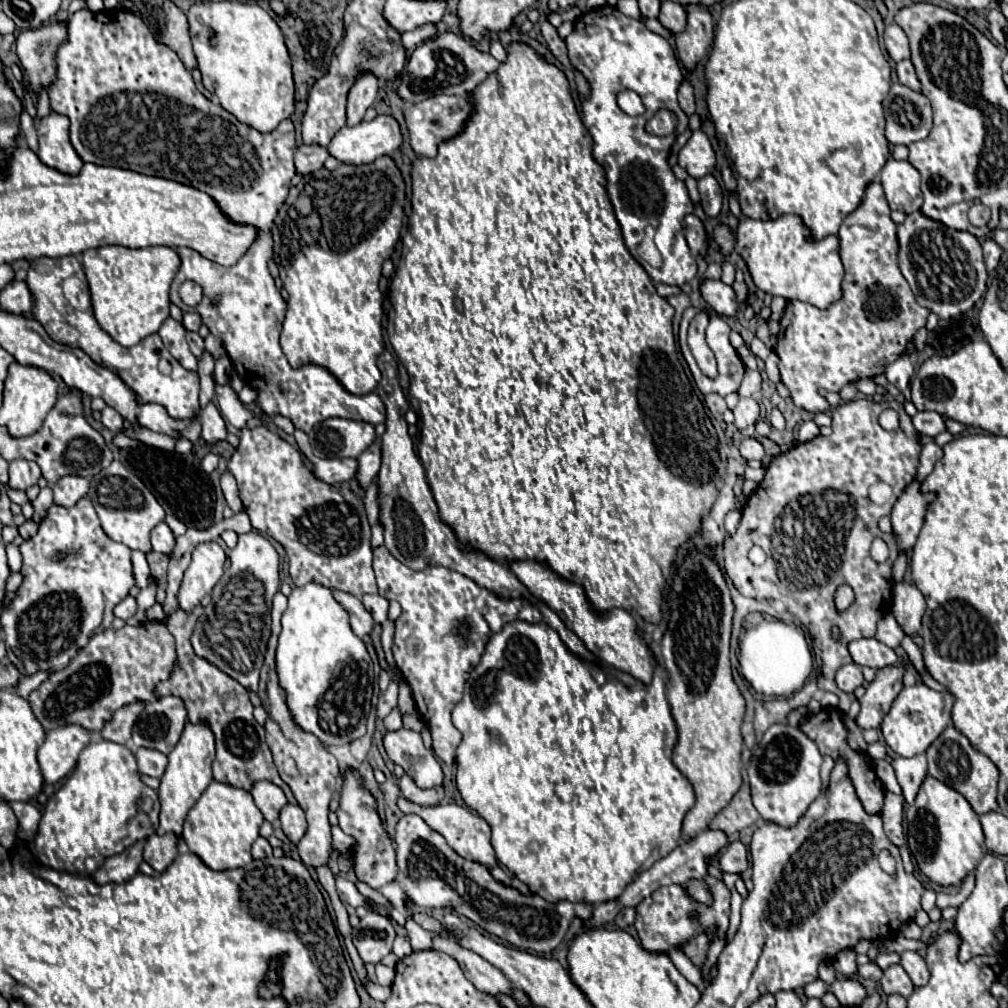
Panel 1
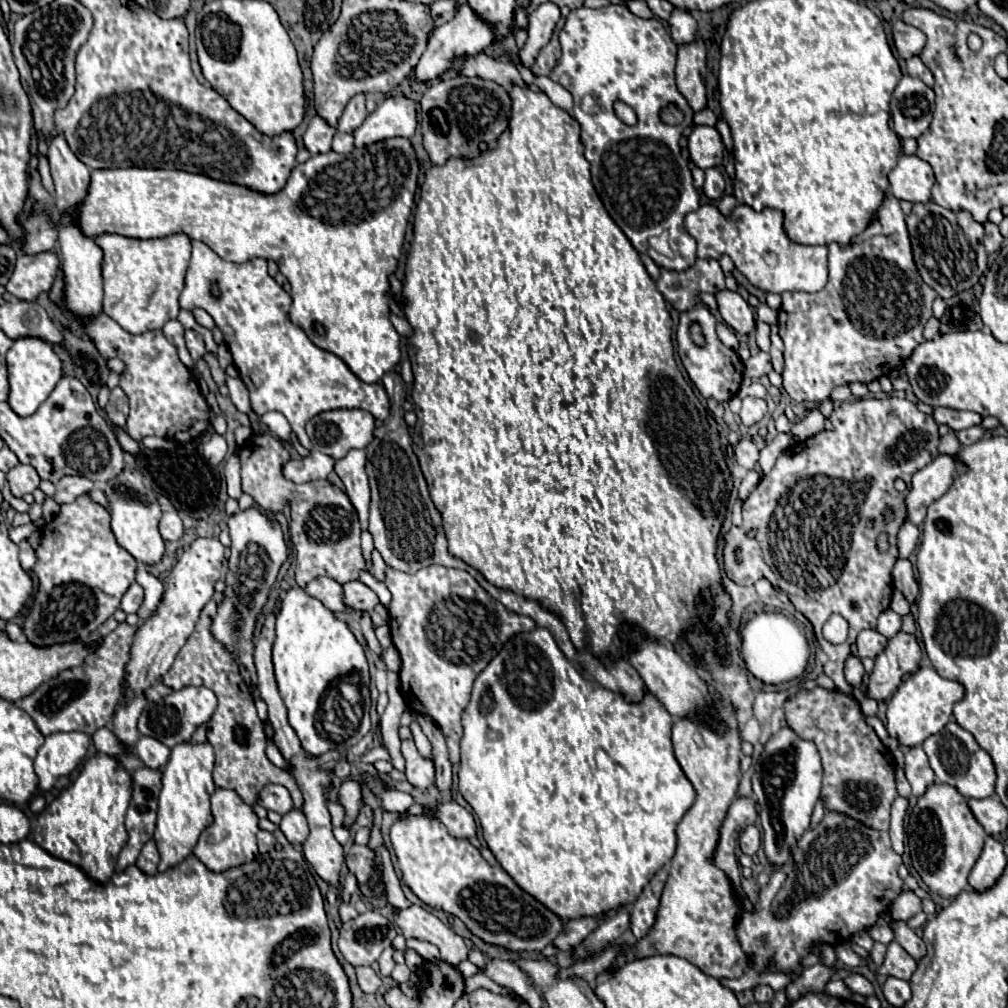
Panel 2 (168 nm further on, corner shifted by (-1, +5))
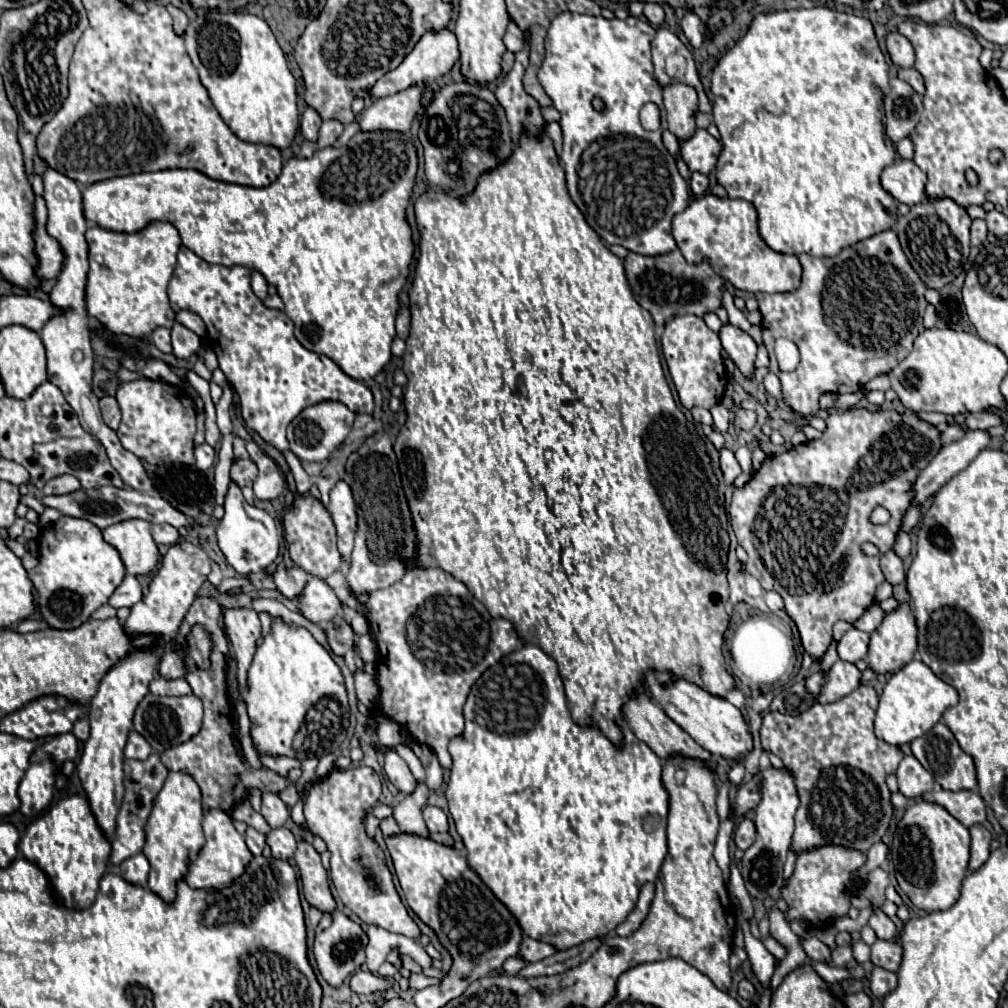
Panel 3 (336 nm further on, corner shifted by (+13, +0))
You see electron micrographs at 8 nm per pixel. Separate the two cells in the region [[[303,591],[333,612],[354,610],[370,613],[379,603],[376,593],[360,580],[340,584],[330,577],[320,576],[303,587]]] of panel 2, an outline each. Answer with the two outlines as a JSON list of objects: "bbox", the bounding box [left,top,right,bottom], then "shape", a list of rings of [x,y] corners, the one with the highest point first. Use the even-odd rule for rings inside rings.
[{"bbox":[303,576,353,611],"shape":[[[320,576],[317,579],[313,579],[306,587],[303,587],[303,591],[310,595],[310,597],[321,601],[330,611],[353,611],[345,605],[342,584],[337,583],[334,579],[330,579],[330,577]]]},{"bbox":[342,580,379,612],"shape":[[[360,580],[342,584],[343,600],[345,605],[354,611],[372,612],[379,603],[379,598],[370,587]]]}]

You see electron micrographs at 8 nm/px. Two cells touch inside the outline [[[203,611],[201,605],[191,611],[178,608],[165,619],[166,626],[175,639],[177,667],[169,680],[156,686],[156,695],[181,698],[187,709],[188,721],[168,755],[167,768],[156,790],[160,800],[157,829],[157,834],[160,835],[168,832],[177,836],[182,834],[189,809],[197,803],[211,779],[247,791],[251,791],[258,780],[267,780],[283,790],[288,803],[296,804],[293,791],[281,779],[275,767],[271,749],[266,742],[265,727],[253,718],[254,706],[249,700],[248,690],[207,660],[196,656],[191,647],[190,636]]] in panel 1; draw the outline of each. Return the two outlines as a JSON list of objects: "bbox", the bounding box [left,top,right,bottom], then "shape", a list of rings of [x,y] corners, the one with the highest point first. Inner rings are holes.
[{"bbox":[156,605,296,804],"shape":[[[197,605],[191,611],[178,608],[171,616],[166,617],[166,626],[176,643],[177,667],[169,680],[156,686],[156,695],[181,698],[187,709],[188,721],[196,723],[205,719],[211,727],[216,742],[216,756],[212,765],[214,780],[247,791],[251,791],[253,784],[256,784],[258,780],[267,780],[283,790],[288,803],[296,804],[293,791],[281,779],[275,767],[271,749],[266,742],[265,727],[253,718],[254,706],[249,700],[248,690],[207,660],[196,656],[191,647],[190,636],[203,611],[204,608],[201,605]]]},{"bbox":[156,719,216,834],"shape":[[[205,719],[196,723],[186,721],[183,733],[168,755],[168,764],[156,790],[160,800],[160,813],[157,834],[168,832],[182,834],[183,824],[189,809],[197,803],[202,792],[213,779],[212,765],[216,756],[216,742],[211,727]]]}]

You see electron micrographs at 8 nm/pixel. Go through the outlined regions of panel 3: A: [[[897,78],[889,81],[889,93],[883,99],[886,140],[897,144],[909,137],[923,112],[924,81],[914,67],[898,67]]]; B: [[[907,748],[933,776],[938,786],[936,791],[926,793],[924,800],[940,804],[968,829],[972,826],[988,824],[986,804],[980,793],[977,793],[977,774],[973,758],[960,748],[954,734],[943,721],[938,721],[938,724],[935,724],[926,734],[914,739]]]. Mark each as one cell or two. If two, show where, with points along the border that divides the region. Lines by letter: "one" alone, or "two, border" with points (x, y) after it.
A: two, border (897, 77), (907, 82), (922, 95)
B: two, border (938, 788), (952, 791), (959, 789), (976, 791)

